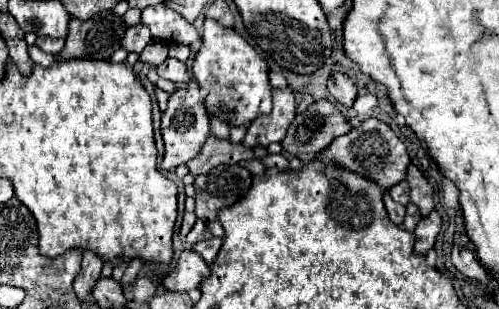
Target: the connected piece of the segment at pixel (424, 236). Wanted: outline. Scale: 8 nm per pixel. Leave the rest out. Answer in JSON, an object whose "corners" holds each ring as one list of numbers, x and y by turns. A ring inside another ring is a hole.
{"corners":[[433,209,433,213,429,213,429,217,423,217,417,223,417,229,415,229,415,237,417,237,415,239,415,251,417,253,427,253,429,249,433,249,439,231,441,231,441,217]]}

